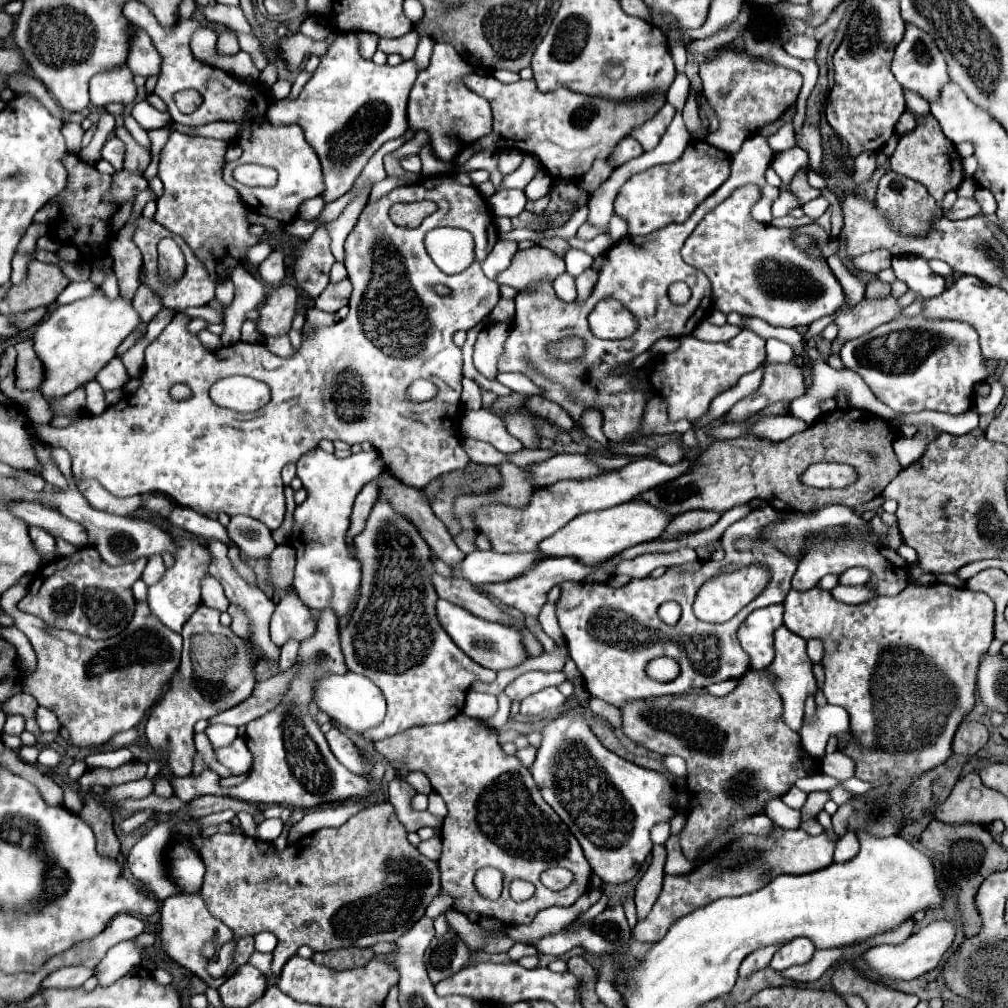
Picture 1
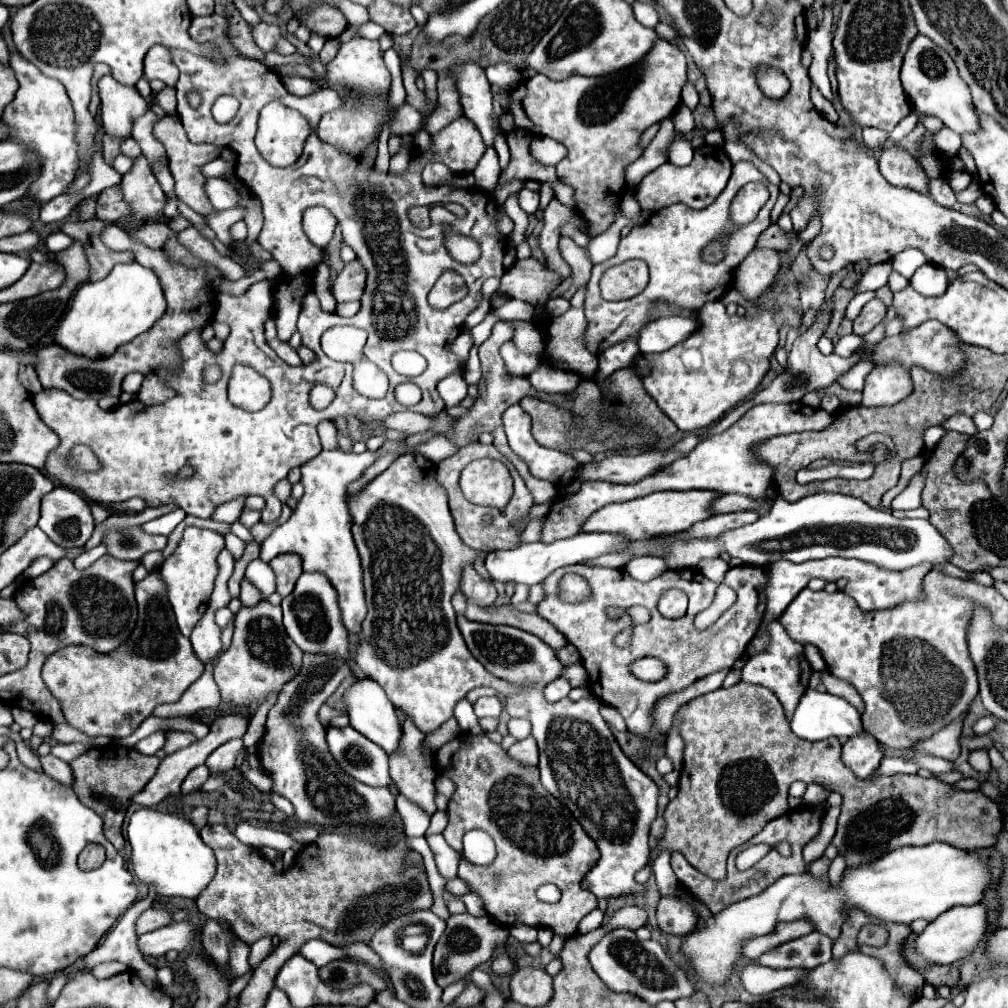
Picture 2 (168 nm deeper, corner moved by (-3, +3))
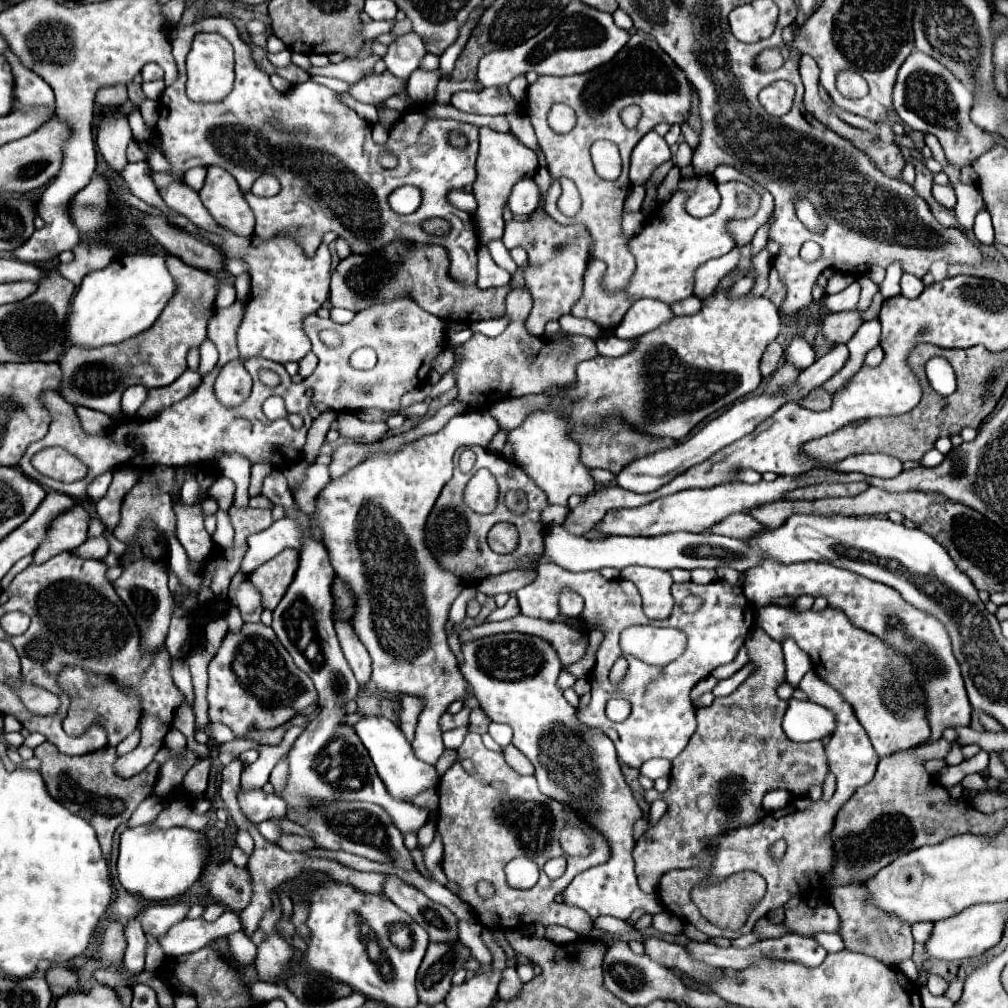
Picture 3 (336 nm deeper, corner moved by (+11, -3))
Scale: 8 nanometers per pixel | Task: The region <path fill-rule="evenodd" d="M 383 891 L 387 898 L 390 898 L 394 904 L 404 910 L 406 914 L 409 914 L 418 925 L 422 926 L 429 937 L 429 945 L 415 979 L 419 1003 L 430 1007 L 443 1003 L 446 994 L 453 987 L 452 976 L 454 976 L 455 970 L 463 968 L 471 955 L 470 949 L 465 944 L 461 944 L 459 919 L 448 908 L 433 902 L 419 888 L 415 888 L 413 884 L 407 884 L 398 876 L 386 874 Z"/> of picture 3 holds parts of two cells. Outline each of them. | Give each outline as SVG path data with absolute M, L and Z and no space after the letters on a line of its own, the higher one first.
M386 874L383 891L387 898L409 914L414 921L426 930L429 943L454 944L459 938L459 919L452 912L427 898L419 888L404 880Z
M461 942L429 943L415 979L419 1003L430 1007L443 1003L453 987L455 970L463 968L470 955Z

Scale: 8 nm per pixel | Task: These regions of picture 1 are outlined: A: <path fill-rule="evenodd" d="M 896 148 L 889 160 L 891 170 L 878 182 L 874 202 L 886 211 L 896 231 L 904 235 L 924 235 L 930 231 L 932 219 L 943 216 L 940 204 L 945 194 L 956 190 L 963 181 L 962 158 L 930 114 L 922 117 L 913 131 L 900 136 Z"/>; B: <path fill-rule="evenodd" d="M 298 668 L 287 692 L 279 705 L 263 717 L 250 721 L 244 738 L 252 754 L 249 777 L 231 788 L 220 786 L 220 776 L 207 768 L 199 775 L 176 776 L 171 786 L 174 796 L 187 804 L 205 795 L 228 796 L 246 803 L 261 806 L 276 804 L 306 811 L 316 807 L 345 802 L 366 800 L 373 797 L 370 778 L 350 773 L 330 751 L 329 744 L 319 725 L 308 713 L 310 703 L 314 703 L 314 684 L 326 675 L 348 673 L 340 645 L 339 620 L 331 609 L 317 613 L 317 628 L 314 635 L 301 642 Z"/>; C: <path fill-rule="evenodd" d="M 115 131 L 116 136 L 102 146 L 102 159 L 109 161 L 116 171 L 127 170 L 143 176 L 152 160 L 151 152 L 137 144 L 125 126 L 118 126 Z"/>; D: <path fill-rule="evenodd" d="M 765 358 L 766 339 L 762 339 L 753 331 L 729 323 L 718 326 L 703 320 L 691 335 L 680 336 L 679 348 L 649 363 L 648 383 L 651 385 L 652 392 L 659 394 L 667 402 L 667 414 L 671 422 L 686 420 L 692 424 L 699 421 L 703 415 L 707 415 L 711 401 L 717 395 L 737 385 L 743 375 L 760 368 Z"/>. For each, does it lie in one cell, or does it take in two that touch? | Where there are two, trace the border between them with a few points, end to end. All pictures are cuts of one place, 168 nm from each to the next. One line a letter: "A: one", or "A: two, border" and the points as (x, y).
A: two, border (891, 170), (919, 181), (939, 204)
B: one
C: two, border (116, 135), (125, 147), (123, 169)
D: two, border (742, 328), (731, 338), (722, 341), (700, 340), (692, 334)

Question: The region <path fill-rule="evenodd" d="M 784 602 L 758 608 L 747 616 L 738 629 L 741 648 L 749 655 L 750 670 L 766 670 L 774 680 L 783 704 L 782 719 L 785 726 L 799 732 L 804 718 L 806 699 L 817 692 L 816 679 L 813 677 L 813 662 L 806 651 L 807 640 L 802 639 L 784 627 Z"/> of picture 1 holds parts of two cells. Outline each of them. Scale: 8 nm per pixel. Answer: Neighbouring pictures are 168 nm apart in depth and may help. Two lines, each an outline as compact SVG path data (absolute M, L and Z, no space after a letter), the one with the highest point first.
M784 602L758 608L738 629L741 648L749 655L750 670L766 670L774 658L774 632L784 626Z
M778 627L774 632L774 658L766 667L766 672L773 677L774 688L777 690L783 704L782 719L785 726L799 732L804 718L806 699L817 692L816 679L813 677L813 662L806 651L807 640L802 639L787 627Z

